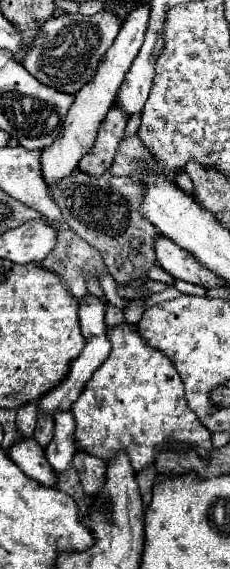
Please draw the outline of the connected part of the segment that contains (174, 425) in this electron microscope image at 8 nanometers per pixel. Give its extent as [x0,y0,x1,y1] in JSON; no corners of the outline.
[73,326,213,472]

